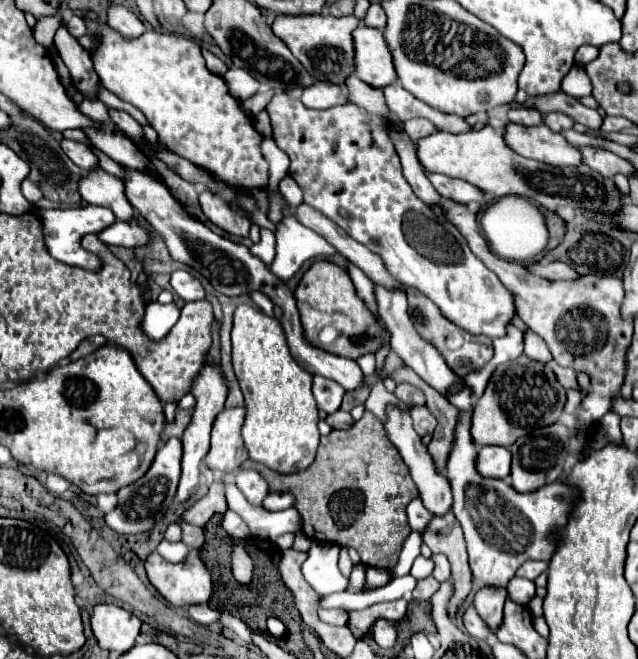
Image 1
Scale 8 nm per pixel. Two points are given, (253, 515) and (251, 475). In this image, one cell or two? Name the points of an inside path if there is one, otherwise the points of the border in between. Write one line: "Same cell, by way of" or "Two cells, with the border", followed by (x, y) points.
Two cells, with the border (231, 481), (235, 483), (235, 485), (240, 489), (240, 492), (242, 492), (242, 494), (246, 497), (246, 500), (250, 502), (252, 506), (262, 506)

